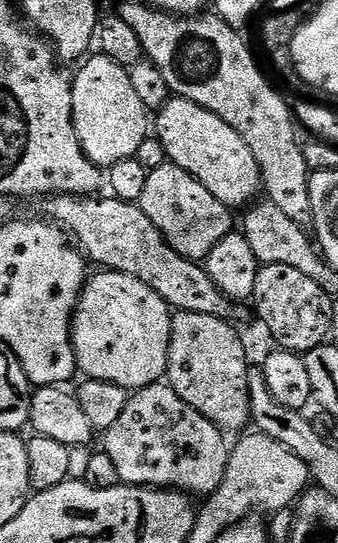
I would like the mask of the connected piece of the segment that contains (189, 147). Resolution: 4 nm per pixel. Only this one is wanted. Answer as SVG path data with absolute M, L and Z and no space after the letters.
M174 96L157 111L156 117L156 136L164 144L167 159L200 180L200 184L204 184L204 188L208 188L216 200L231 208L246 208L259 197L262 173L256 156L252 156L248 144L244 144L242 137L224 124L220 116L200 108L200 104L192 104L192 100Z

